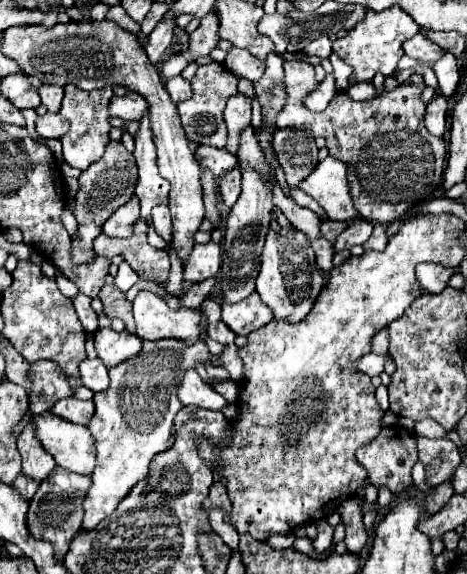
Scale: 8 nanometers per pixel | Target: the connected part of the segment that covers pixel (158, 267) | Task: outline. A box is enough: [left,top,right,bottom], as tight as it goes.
[94,219,170,283]

